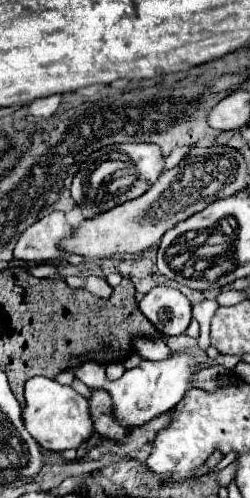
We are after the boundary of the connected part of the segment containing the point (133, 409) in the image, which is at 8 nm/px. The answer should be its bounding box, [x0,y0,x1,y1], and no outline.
[75,353,199,427]

